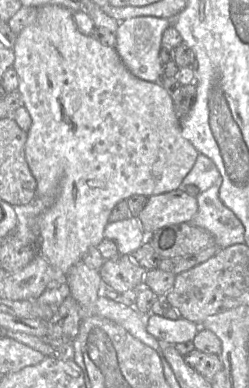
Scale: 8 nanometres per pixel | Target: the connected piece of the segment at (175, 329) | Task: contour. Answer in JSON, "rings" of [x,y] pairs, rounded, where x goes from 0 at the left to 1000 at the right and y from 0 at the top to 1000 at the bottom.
{"rings":[[[598,809],[586,820],[586,851],[635,879],[683,887],[775,879],[803,838],[739,820],[687,825],[663,814]]]}

